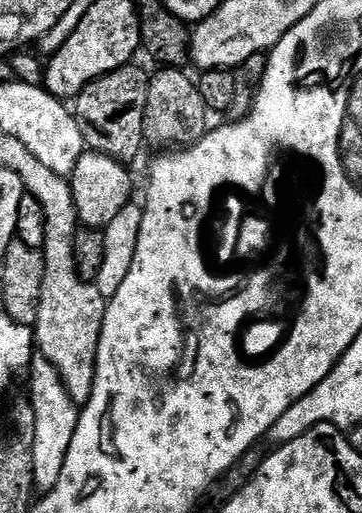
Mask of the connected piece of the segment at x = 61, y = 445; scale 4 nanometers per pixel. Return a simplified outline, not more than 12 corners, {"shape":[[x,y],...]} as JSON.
{"shape":[[45,357],[33,358],[33,484],[59,483],[79,407]]}

